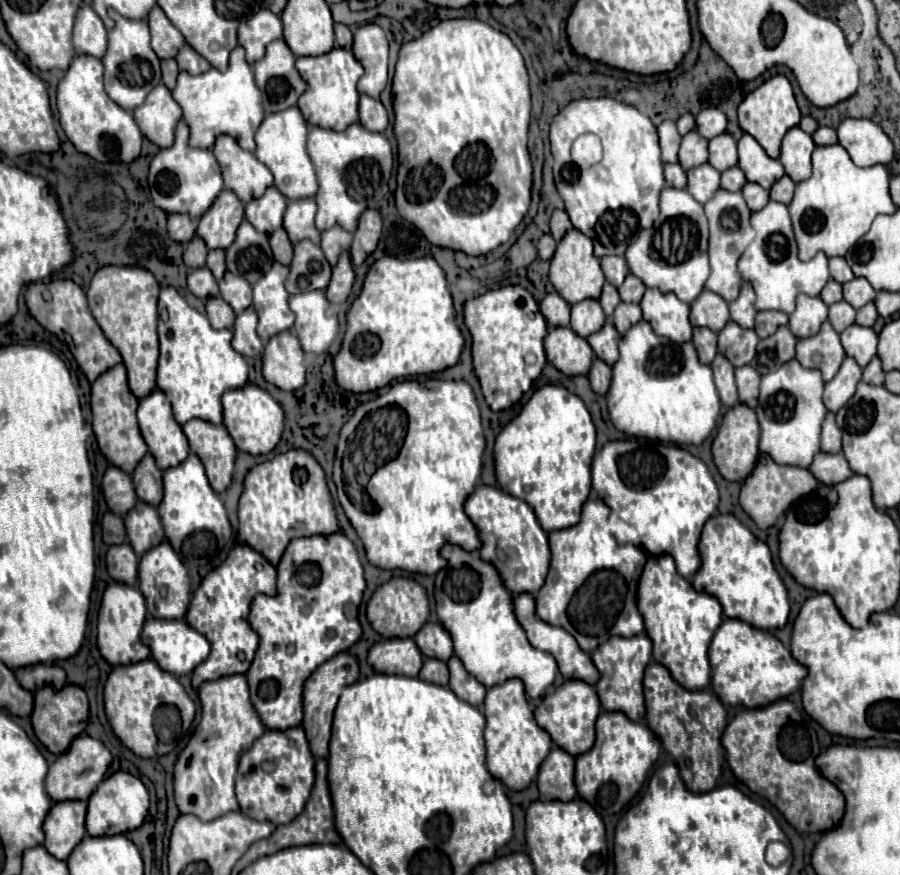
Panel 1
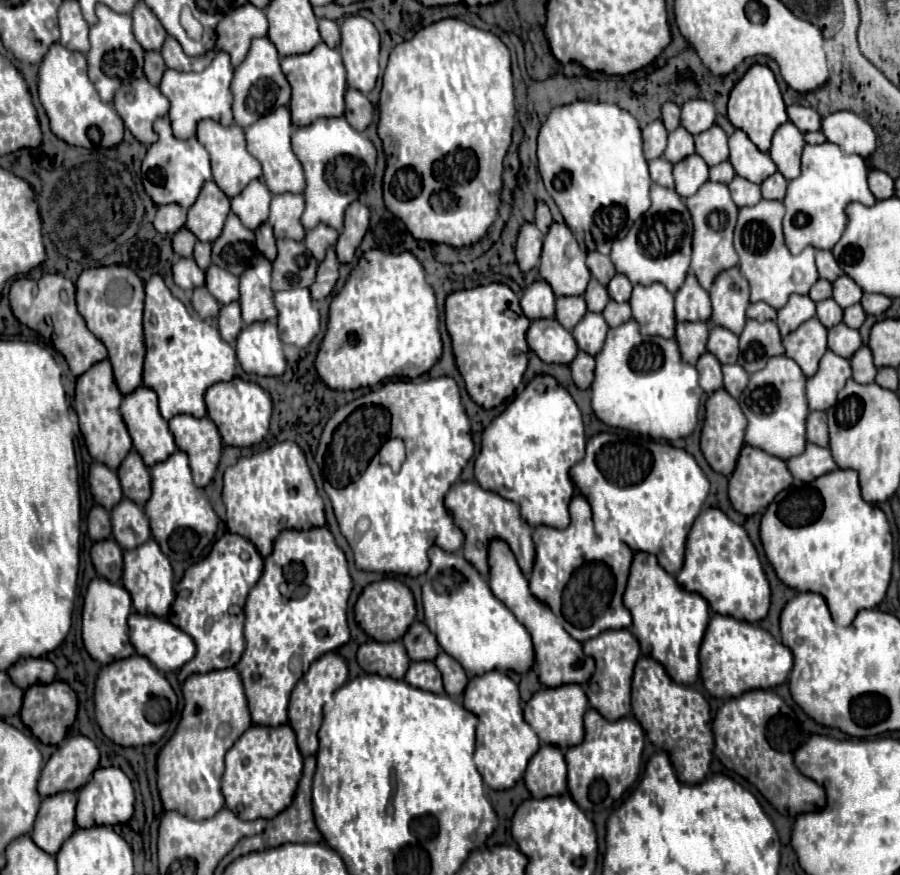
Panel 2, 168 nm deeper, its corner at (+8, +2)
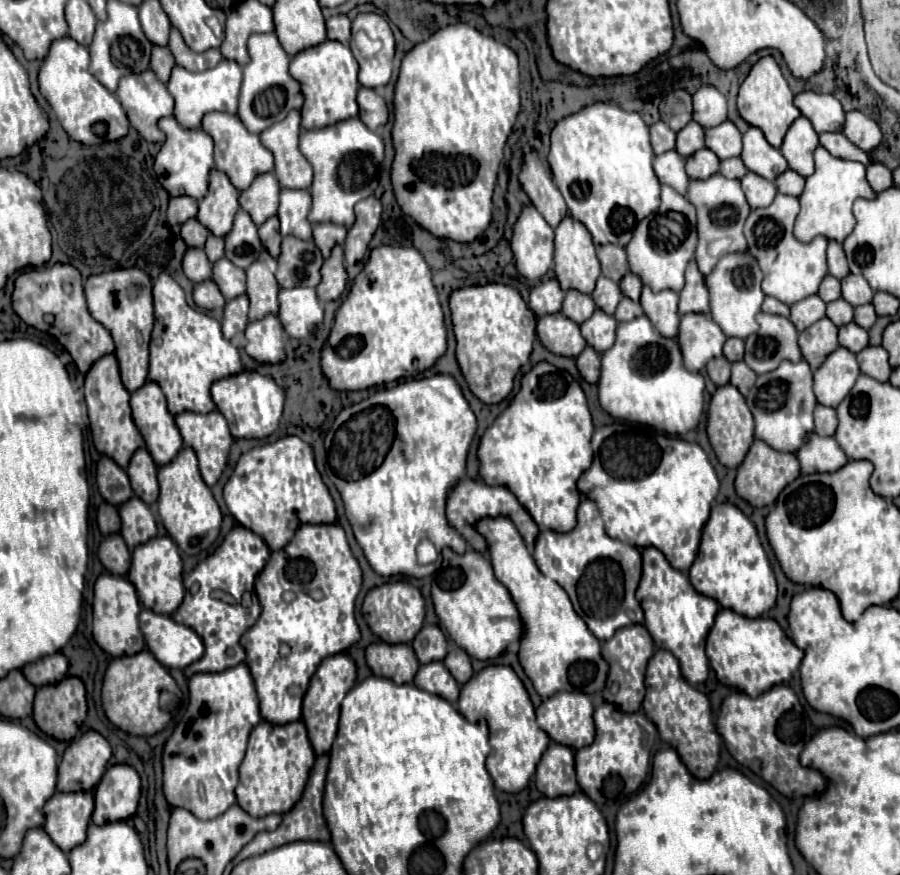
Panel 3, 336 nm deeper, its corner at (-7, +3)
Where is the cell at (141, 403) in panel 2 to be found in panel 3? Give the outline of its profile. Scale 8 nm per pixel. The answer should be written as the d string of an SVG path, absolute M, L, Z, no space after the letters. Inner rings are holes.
M145 382L139 390L131 392L131 400L129 400L129 406L131 406L131 414L133 414L133 420L145 440L145 446L151 454L151 458L155 460L157 466L163 466L163 464L169 464L177 452L181 450L183 446L183 440L179 436L179 430L175 428L175 420L173 416L167 412L167 400L161 392L161 388L155 384L155 382Z

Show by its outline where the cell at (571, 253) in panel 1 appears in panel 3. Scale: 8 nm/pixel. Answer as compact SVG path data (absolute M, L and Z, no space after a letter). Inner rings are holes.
M565 216L555 228L555 276L561 288L563 290L575 288L583 294L591 294L599 274L601 274L601 268L599 268L599 260L595 254L595 244L591 240L591 234L587 232L583 222L577 222L571 216Z

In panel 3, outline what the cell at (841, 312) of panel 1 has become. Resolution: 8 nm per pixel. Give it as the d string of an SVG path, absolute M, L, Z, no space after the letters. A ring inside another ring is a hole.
M843 298L833 300L827 304L827 318L835 324L835 326L845 326L853 320L853 306L847 304Z

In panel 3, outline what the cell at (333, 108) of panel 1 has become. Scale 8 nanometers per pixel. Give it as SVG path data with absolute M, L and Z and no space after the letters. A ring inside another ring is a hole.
M325 40L323 44L305 48L295 54L289 64L291 76L301 84L301 92L305 104L301 108L301 126L303 128L325 128L327 124L335 124L339 120L347 120L347 116L357 116L357 60L351 54L349 46L343 46L335 40Z

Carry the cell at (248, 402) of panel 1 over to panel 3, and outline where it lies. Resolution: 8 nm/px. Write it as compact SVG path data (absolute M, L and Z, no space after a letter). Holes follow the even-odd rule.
M243 370L239 374L217 380L211 386L211 398L217 410L225 416L233 438L265 438L273 434L279 426L285 394L273 378L263 376L255 370Z

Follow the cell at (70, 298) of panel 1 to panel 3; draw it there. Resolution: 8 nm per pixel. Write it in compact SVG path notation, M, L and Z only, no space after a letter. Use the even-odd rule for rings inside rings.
M55 264L47 270L27 270L21 272L15 280L15 290L11 296L15 314L37 330L51 330L51 336L71 354L79 372L85 374L99 356L115 352L111 334L89 314L83 294L83 280L79 270L71 264ZM47 316L53 316L53 322L47 322Z

